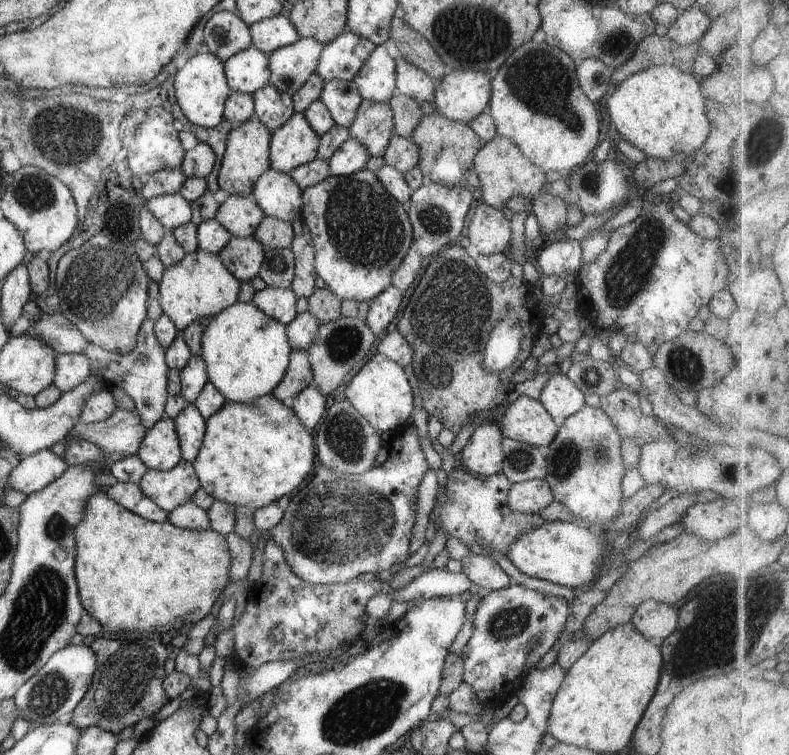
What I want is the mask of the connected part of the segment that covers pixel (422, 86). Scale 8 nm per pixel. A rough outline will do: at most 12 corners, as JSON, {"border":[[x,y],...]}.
{"border":[[395,54],[396,91],[434,100],[435,82]]}

